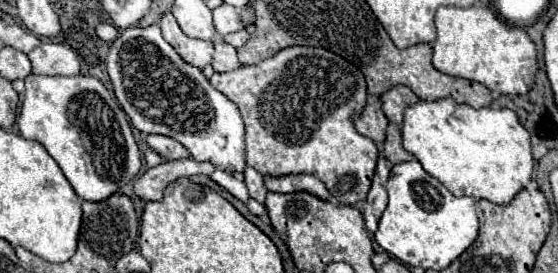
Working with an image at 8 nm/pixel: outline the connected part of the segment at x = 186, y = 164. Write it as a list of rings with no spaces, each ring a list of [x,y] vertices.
[[[179,159],[179,161],[163,161],[157,167],[147,169],[137,181],[135,181],[135,193],[147,203],[147,201],[157,201],[163,195],[163,189],[167,183],[179,179],[179,177],[189,177],[189,175],[211,175],[215,167],[209,161],[193,161],[189,159]]]

